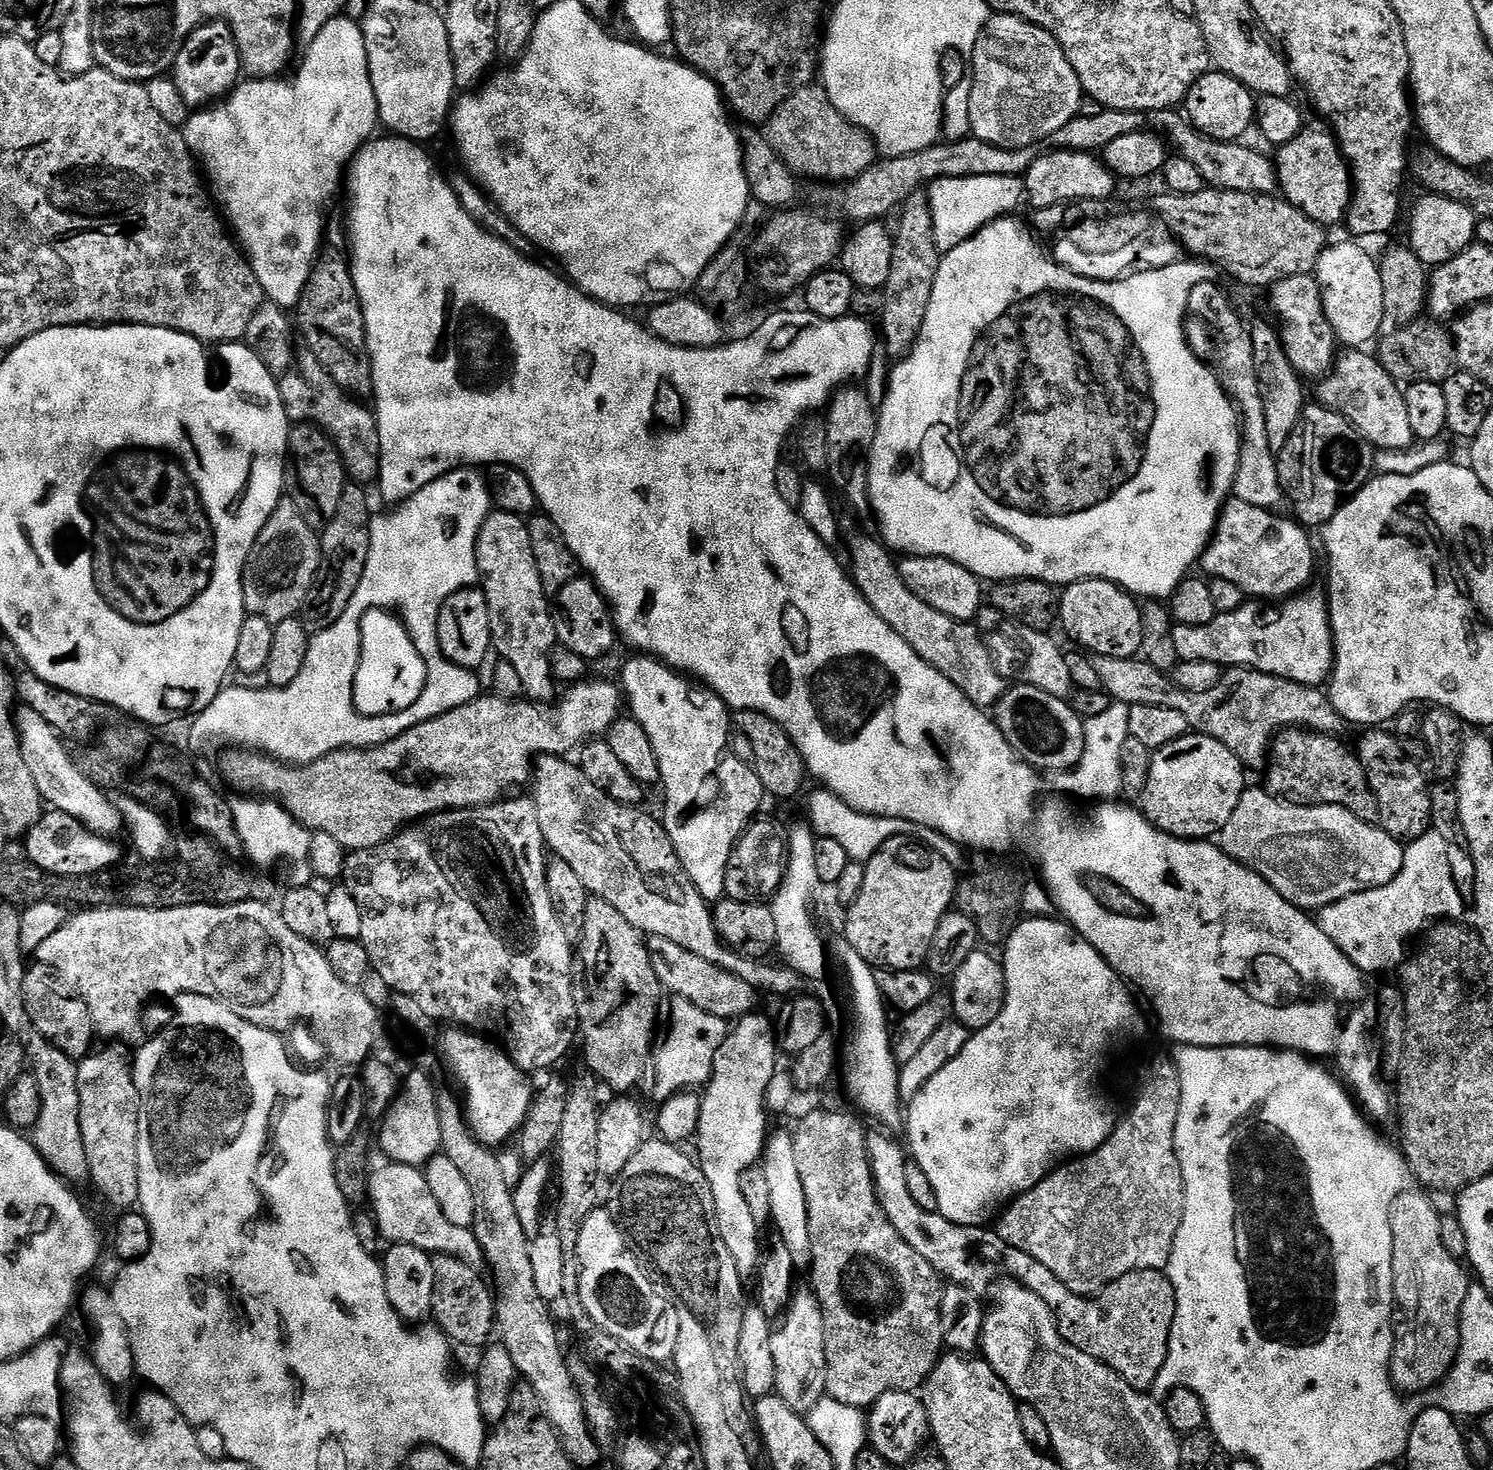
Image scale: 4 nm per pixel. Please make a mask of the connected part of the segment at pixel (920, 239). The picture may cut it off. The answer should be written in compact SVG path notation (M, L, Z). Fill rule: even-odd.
M915 194L906 198L899 209L900 221L894 226L893 260L889 280L882 289L884 295L884 348L892 358L908 355L930 306L934 278L942 259L942 248L936 245L937 221L932 215L927 195Z

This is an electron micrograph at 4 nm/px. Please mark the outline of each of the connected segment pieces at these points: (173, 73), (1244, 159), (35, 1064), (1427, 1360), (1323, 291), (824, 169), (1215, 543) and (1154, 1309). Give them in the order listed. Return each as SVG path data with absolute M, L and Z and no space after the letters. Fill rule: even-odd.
M205 22L184 39L176 61L170 69L170 79L178 86L189 109L200 110L224 99L241 79L242 69L236 41L232 32L223 23Z
M1181 113L1163 115L1161 120L1163 128L1172 138L1171 145L1176 146L1179 155L1200 165L1204 179L1211 187L1269 194L1275 191L1275 165L1269 157L1267 159L1242 142L1211 140L1192 127Z
M17 1034L15 1039L19 1047L28 1053L32 1063L31 1071L37 1080L40 1092L41 1112L38 1120L30 1129L30 1139L40 1152L40 1157L53 1172L61 1177L84 1178L88 1176L86 1162L86 1146L82 1142L82 1122L80 1121L80 1099L78 1098L78 1064L62 1050L58 1050L42 1034L30 1040L30 1034ZM44 1072L48 1072L48 1080L44 1080Z
M1405 1190L1392 1207L1392 1268L1396 1272L1395 1296L1397 1305L1402 1306L1406 1314L1404 1337L1399 1337L1398 1346L1392 1349L1392 1382L1401 1393L1424 1392L1435 1389L1447 1377L1449 1368L1456 1360L1460 1350L1459 1316L1467 1304L1468 1291L1471 1288L1469 1273L1452 1259L1444 1262L1448 1252L1440 1244L1444 1232L1440 1229L1440 1212L1432 1205L1433 1197L1423 1191Z
M1333 243L1325 248L1318 258L1314 275L1320 286L1320 296L1324 299L1324 314L1332 323L1337 337L1352 347L1349 349L1360 350L1363 344L1370 343L1372 339L1375 341L1381 335L1380 327L1384 324L1386 309L1384 283L1377 257L1372 257L1363 248L1363 243L1352 243L1356 244Z
M819 87L799 88L785 104L779 105L768 120L769 146L801 177L813 176L816 182L849 182L878 160L876 144L856 122L828 124L824 112L812 112L812 104L824 104L826 97Z
M1229 499L1219 513L1214 535L1198 561L1199 567L1204 567L1209 577L1234 583L1249 597L1264 602L1283 602L1303 593L1316 568L1309 529L1295 519L1276 515L1280 514Z
M1151 1268L1126 1274L1113 1284L1105 1284L1102 1291L1104 1300L1108 1300L1108 1324L1112 1324L1108 1364L1130 1387L1148 1390L1156 1379L1161 1379L1168 1357L1168 1339L1176 1317L1176 1291L1171 1279Z

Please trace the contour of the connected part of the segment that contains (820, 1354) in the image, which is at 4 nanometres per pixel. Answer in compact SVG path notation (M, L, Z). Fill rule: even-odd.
M797 1289L786 1314L786 1323L775 1331L772 1353L775 1364L775 1393L796 1413L807 1415L825 1397L827 1356L825 1354L825 1318L819 1296L813 1289Z

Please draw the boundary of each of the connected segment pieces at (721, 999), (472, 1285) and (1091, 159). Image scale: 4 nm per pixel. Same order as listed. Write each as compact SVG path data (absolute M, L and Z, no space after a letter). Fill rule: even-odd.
M658 936L649 937L646 945L652 968L654 968L659 982L661 982L663 989L673 997L685 995L700 1009L725 1020L749 1015L755 1009L753 1006L758 999L758 994L755 988L744 980L720 969L712 962L684 950L669 939ZM686 988L686 993L684 993Z
M433 1255L436 1279L436 1302L434 1320L449 1341L465 1344L468 1348L483 1349L493 1339L497 1327L497 1297L488 1284L471 1268L467 1259L459 1256Z
M1048 150L1041 154L1029 166L1022 179L1027 203L1032 203L1033 209L1070 205L1077 200L1103 202L1115 190L1117 184L1099 155L1059 150Z

